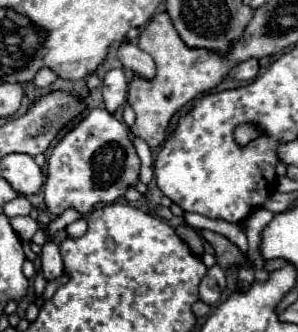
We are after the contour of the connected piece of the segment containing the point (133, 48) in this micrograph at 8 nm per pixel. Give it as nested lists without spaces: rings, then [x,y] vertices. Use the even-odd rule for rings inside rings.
[[[121,43],[119,45],[119,61],[123,63],[125,69],[131,69],[133,75],[151,81],[155,77],[155,61],[149,53],[141,51],[137,45],[133,43]]]

